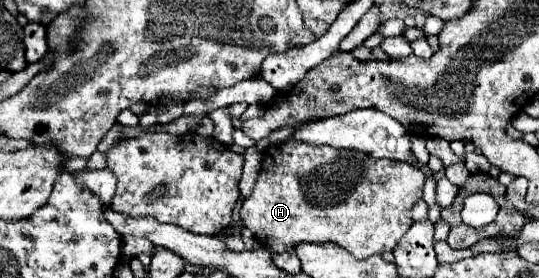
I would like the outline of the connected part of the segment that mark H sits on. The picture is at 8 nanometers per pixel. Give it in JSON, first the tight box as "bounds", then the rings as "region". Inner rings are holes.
{"bounds":[241,141,425,259],"region":[[[285,141],[285,143],[279,143],[279,145],[269,147],[265,151],[265,161],[263,161],[261,171],[259,171],[259,177],[255,181],[255,189],[245,199],[245,203],[241,207],[241,221],[253,233],[253,237],[259,239],[261,245],[269,253],[273,253],[273,255],[275,253],[293,251],[293,247],[299,245],[299,243],[303,243],[303,241],[307,241],[307,243],[325,243],[325,241],[331,241],[331,243],[337,243],[343,249],[347,249],[355,259],[367,259],[371,255],[381,255],[381,253],[393,251],[395,245],[399,243],[399,239],[413,225],[411,209],[421,199],[423,181],[425,181],[425,173],[419,167],[413,167],[413,165],[407,165],[407,163],[401,163],[401,161],[375,161],[375,159],[371,159],[371,157],[367,157],[365,153],[359,153],[359,151],[345,151],[345,149],[343,151],[335,151],[331,147],[313,147],[313,145],[303,145],[299,141]]]}

